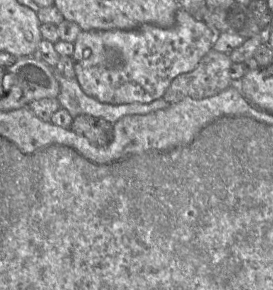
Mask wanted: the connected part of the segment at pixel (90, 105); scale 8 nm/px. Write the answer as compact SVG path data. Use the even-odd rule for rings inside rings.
M55 69L54 75L60 85L57 99L61 107L65 108L73 118L81 114L87 114L103 118L114 124L126 115L147 114L169 106L169 103L163 98L150 103L134 102L118 105L103 103L86 95L76 78L66 78Z

